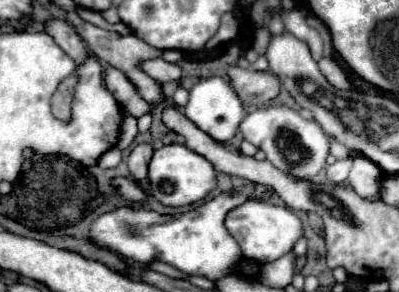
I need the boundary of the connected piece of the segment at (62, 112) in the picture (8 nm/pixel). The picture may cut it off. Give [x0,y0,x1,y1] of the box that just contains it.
[51,75,77,121]

